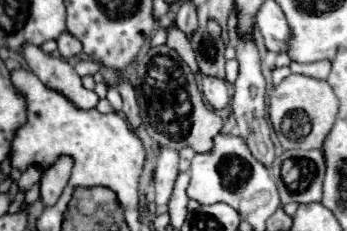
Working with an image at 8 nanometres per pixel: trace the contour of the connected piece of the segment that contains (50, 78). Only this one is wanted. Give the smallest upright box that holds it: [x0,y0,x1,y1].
[22,46,98,110]

